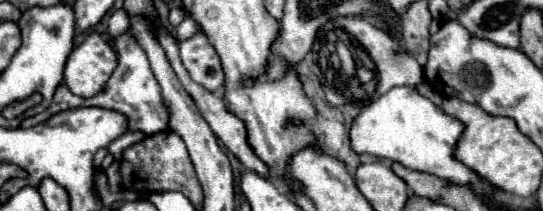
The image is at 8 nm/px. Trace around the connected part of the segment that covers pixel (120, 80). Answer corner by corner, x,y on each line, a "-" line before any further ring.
120,35
116,37
116,45
114,45
116,53
118,53
118,67
116,71
112,73
112,77
108,79
106,87
90,97
90,99
84,99
84,97
78,97
74,95
72,91
68,91
66,85
60,85
54,93
54,99
50,103
50,107
46,111
42,111
40,115
32,115
32,117
26,117
22,119
22,127
34,127
38,123
44,123
48,117
60,113
60,111
66,111
66,109
76,109
76,107
104,107
104,109
114,109
114,111
120,111
128,117
128,125
130,125
130,131
142,131
146,135
154,135
154,133
160,133
164,129
168,129
168,111
164,107
164,101
162,101
162,95
160,95
160,85
156,83
152,71
150,71
150,63
142,51
142,47
128,35

